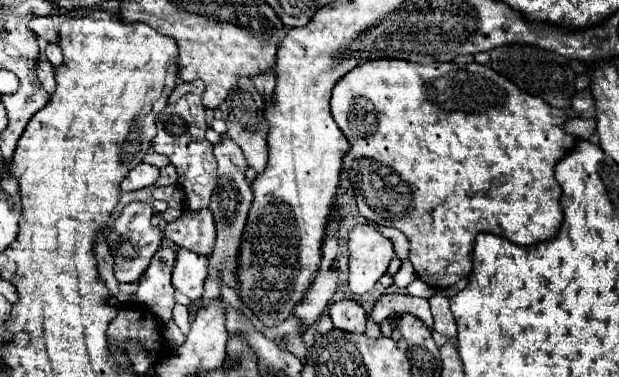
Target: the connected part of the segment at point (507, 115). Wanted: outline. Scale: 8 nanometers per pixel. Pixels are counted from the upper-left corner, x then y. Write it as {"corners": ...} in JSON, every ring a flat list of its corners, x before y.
{"corners":[[377,59,377,61,363,61,363,63,357,65,355,69,351,69,335,85,333,97,331,97,333,119,335,119,337,127,343,131,343,135,347,137,347,141,351,143,351,151,345,157,343,165,353,183,359,213,371,223,389,225,407,235,409,245,411,245,409,261,413,263,415,273,423,283,427,283,433,289,447,289,447,287,453,287,459,279,467,277,471,273,473,245,475,245,475,237,479,233,501,235,517,245,533,245,539,241,553,239,557,235,557,231,563,223,563,209,559,207,559,183,555,181,555,165,569,153,569,149,575,147,575,135,571,135,563,129,565,121,571,119,569,111,561,111,561,109,547,105,541,97,521,91,517,85,513,85,511,81,507,81,505,77,495,73,493,69,479,65,479,63,419,65,419,63,409,63,409,61,401,61,401,59]]}

